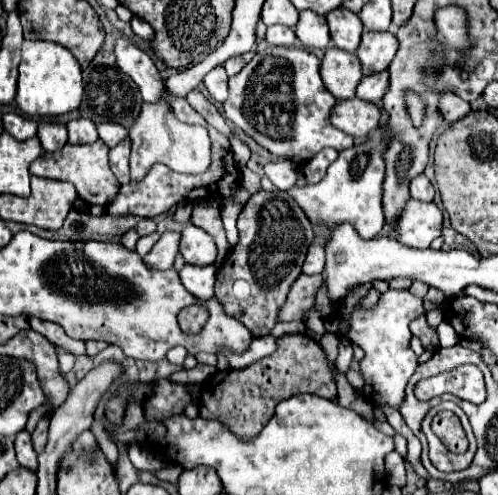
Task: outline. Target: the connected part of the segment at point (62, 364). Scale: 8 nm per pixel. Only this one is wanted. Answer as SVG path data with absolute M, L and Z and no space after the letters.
M67 351L59 353L59 371L61 371L61 375L67 375L73 369L73 363L75 363L75 355L71 355Z

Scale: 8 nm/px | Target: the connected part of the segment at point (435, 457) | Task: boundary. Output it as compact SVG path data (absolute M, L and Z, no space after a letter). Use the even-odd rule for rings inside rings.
M444 401L437 407L432 408L431 411L427 413L427 419L423 421L423 433L427 435L427 441L429 441L429 457L431 457L433 465L435 465L441 473L461 471L461 469L465 469L465 467L473 461L473 455L475 455L475 449L477 449L477 445L475 445L475 435L473 435L473 431L471 431L471 425L469 425L467 415L463 415L463 411L461 411L454 402ZM440 410L453 411L453 413L459 417L459 421L461 421L461 425L463 425L463 429L465 429L465 433L467 433L467 439L469 439L469 449L467 449L465 453L451 453L451 451L439 441L439 437L431 431L431 419L433 419L433 415Z

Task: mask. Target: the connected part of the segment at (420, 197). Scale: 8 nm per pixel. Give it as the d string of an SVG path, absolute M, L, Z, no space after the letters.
M419 175L417 179L413 179L409 189L411 189L411 197L417 201L433 201L435 197L435 187L425 175Z

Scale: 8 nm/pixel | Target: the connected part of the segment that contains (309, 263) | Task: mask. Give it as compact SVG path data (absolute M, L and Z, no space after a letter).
M313 243L309 247L307 259L303 263L303 273L305 275L315 275L315 273L321 273L323 267L325 267L325 249L323 249L323 245Z

